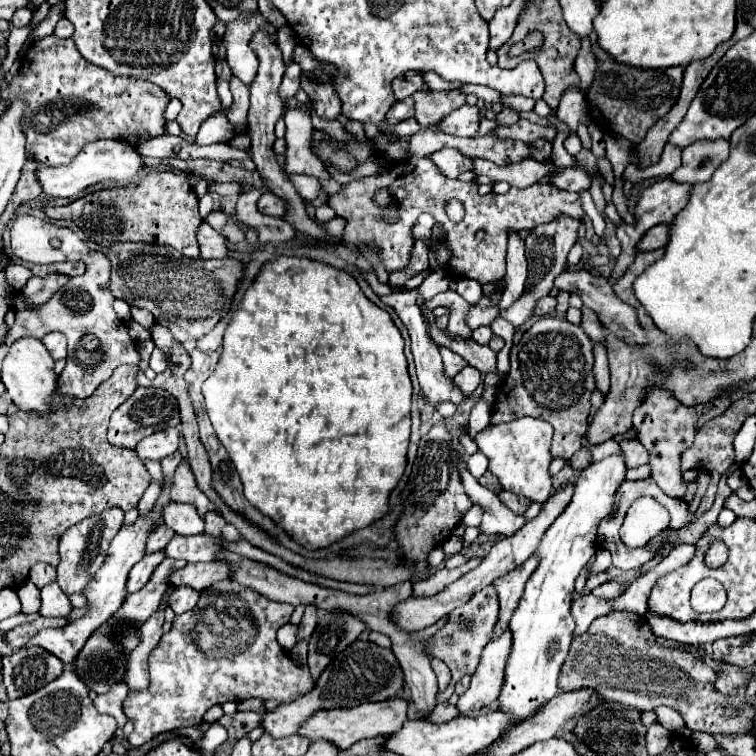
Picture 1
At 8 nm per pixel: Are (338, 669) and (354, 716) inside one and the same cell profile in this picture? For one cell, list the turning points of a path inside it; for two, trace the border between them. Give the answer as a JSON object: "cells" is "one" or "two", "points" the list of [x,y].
{"cells":"two","points":[[296,734],[300,724],[303,724],[304,720],[309,719],[315,711],[339,707],[356,707],[363,703],[384,701],[396,696]]}

